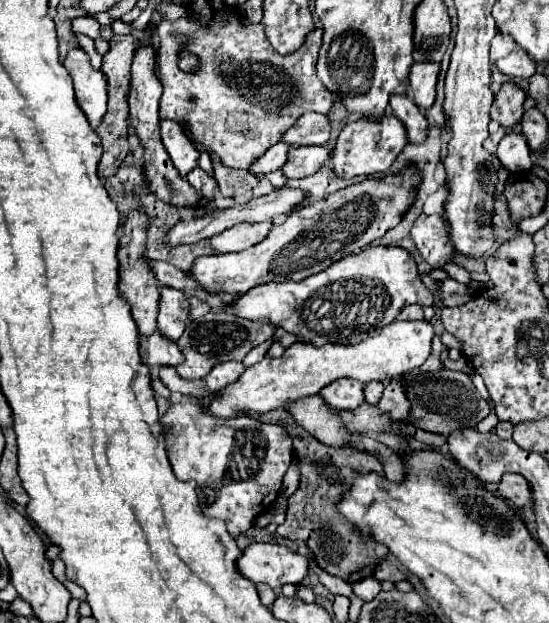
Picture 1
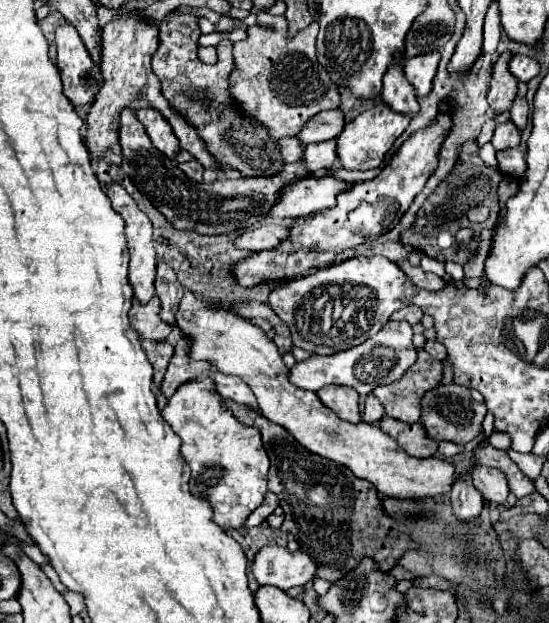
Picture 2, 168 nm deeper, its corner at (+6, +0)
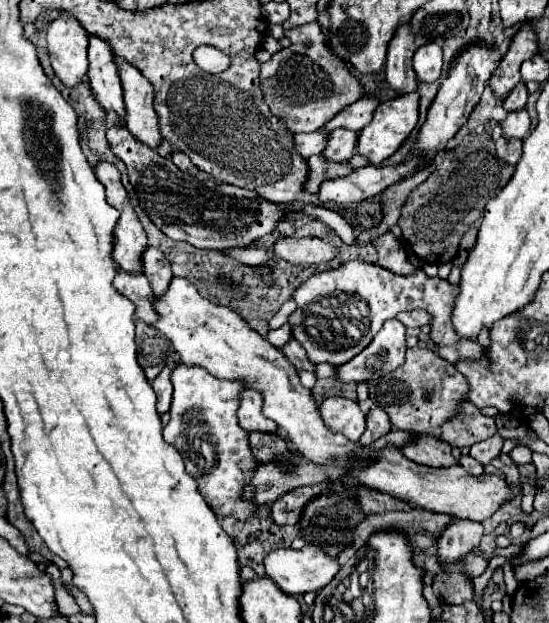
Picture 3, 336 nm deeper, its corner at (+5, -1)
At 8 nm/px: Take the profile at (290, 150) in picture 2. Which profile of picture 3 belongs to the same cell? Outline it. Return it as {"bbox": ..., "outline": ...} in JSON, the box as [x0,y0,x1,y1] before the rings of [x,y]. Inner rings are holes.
{"bbox":[294,131,326,159],"outline":[[[314,131],[314,133],[298,133],[294,135],[294,147],[296,151],[306,159],[310,155],[318,155],[326,147],[326,133]]]}

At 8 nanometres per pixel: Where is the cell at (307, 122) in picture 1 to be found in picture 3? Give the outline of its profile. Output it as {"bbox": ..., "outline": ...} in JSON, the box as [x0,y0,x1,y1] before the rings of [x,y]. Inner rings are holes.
{"bbox":[320,97,378,133],"outline":[[[362,97],[356,103],[350,103],[350,107],[344,107],[338,115],[334,115],[334,119],[330,119],[330,123],[326,123],[326,127],[322,127],[320,131],[332,133],[334,129],[340,127],[350,131],[360,131],[362,127],[366,127],[366,123],[370,123],[376,105],[378,101],[374,97]]]}

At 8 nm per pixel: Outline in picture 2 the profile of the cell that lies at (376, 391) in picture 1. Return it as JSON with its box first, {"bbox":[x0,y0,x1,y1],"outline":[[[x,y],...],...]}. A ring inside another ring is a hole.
{"bbox":[363,394,385,424],"outline":[[[369,394],[369,396],[367,396],[367,400],[365,400],[363,422],[367,422],[367,424],[377,424],[383,416],[385,416],[385,410],[383,410],[381,402],[379,402],[377,398],[373,398],[373,394]]]}

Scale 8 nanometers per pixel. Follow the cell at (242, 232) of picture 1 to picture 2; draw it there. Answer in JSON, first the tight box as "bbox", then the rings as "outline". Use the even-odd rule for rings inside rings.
{"bbox":[235,224,289,252],"outline":[[[263,224],[251,232],[245,232],[235,240],[237,248],[247,248],[251,252],[261,252],[261,250],[273,250],[281,242],[289,238],[289,230],[281,228],[277,224]]]}

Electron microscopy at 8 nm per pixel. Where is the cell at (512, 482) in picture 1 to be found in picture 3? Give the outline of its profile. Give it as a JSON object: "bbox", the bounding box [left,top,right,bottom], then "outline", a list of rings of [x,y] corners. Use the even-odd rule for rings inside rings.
{"bbox":[460,455,484,477],"outline":[[[462,455],[462,457],[460,457],[460,465],[462,465],[470,475],[476,475],[476,477],[478,477],[478,475],[484,473],[484,467],[482,467],[476,459],[472,459],[470,455]]]}

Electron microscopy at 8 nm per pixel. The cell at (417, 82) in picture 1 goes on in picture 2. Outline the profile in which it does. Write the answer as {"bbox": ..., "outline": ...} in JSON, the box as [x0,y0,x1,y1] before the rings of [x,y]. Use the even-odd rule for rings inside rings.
{"bbox":[403,50,441,98],"outline":[[[433,50],[429,54],[419,54],[417,58],[409,58],[405,62],[405,66],[403,66],[405,76],[415,86],[415,92],[417,92],[419,98],[423,98],[425,94],[429,94],[439,60],[441,60],[439,52]]]}

